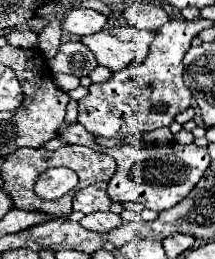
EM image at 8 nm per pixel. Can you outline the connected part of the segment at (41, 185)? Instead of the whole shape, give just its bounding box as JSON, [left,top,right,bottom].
[36,167,78,200]

